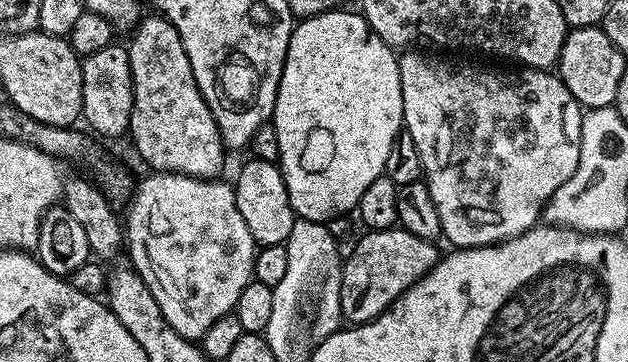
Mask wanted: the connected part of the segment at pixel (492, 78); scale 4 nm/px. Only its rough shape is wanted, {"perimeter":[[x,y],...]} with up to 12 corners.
{"perimeter":[[399,58],[444,241],[538,225],[579,168],[548,70]]}

